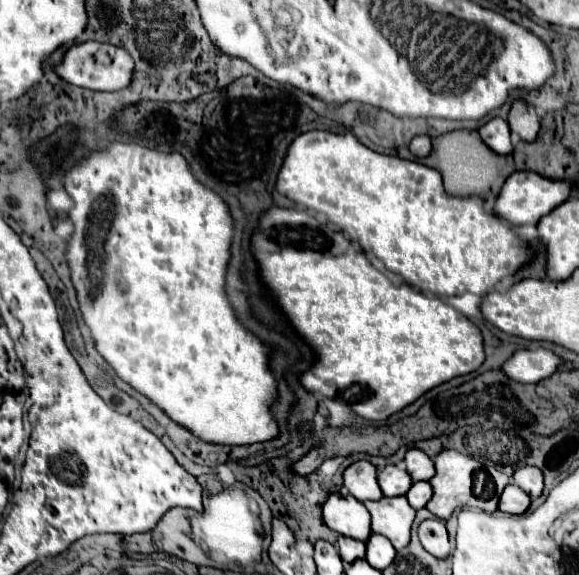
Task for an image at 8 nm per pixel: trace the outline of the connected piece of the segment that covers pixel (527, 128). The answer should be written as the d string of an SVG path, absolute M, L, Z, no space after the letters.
M513 100L507 122L511 132L519 134L519 138L525 142L533 142L539 134L539 116L525 100Z

